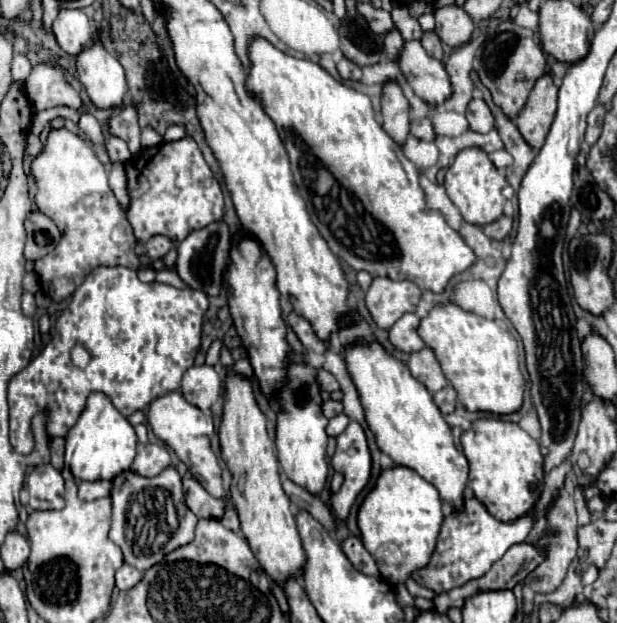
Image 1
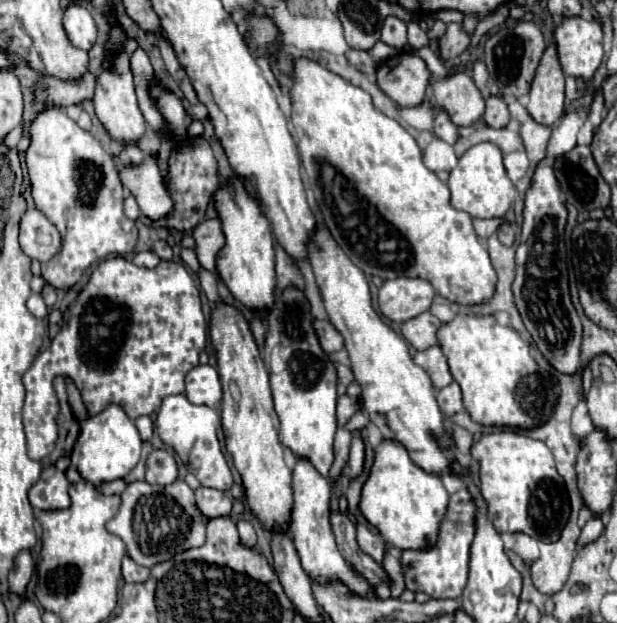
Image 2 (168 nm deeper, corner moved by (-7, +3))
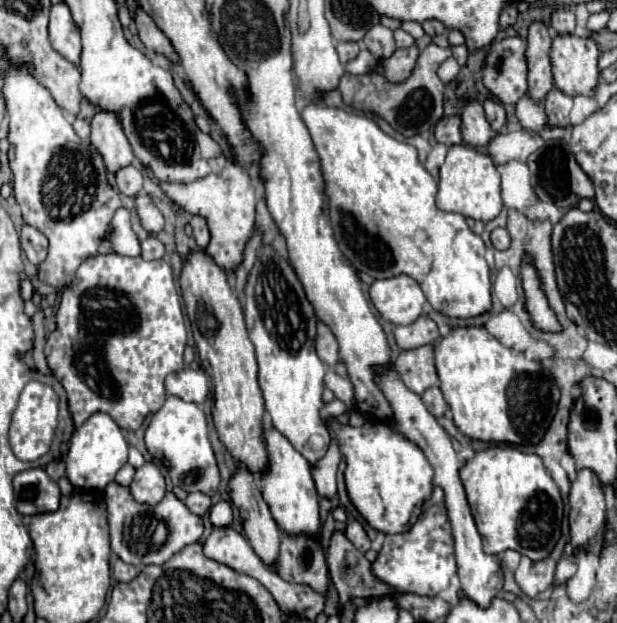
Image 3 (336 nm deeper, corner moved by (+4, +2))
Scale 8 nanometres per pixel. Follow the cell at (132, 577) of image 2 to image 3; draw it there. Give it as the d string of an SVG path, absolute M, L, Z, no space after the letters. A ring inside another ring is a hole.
M115 560L113 564L113 576L117 582L131 582L137 576L137 568L131 564L125 564L121 560Z

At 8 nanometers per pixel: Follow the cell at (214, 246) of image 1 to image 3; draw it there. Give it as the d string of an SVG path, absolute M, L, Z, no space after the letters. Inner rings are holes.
M193 216L193 218L191 218L191 226L193 226L193 238L195 238L197 246L199 246L199 248L205 248L205 246L209 244L209 228L207 228L205 218Z

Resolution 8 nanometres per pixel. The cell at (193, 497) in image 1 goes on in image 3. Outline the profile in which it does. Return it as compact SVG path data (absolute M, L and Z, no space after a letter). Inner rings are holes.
M193 492L187 496L185 504L189 506L189 510L197 516L203 516L209 508L211 508L211 498L207 494L201 494L201 492Z

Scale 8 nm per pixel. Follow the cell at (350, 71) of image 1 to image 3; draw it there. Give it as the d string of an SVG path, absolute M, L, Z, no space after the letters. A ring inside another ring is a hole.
M339 42L337 44L337 54L339 54L339 60L343 64L347 64L349 60L353 60L361 50L361 44L359 42Z

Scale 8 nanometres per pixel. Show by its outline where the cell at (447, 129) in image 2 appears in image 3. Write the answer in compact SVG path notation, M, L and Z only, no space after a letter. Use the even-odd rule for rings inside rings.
M459 116L441 118L441 120L437 122L437 128L435 128L435 138L437 138L437 142L441 142L441 144L445 144L445 146L463 144L461 118L459 118Z

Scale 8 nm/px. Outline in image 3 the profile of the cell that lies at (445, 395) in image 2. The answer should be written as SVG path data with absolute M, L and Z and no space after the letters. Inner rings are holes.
M437 386L425 390L425 392L421 394L421 398L423 398L427 410L429 410L435 418L439 418L439 416L443 416L443 414L447 412L447 404L445 404L443 394L441 394L441 390L439 390Z

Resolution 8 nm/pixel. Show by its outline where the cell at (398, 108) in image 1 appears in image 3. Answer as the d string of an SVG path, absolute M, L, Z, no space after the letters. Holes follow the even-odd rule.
M417 46L403 48L403 50L395 50L391 58L379 62L377 72L385 74L387 80L391 80L391 82L403 82L411 74L417 58L419 58Z

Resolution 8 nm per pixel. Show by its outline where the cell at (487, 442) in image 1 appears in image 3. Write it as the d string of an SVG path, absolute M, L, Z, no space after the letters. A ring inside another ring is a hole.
M513 446L477 452L461 468L461 482L487 554L515 550L539 562L553 552L561 538L563 500L537 454L525 454Z

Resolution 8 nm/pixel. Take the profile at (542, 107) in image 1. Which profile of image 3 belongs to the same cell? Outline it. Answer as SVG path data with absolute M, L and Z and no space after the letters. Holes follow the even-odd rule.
M533 22L527 36L527 64L529 64L529 96L543 100L545 94L553 88L551 74L551 34L549 26L543 22Z

